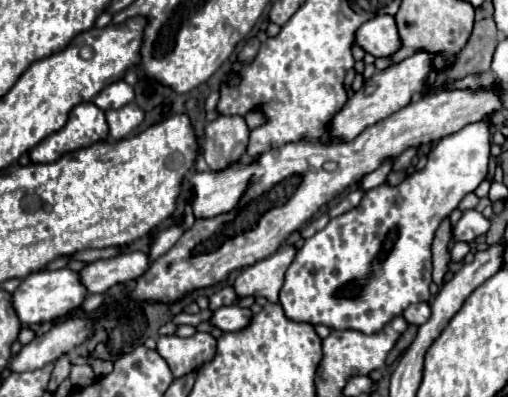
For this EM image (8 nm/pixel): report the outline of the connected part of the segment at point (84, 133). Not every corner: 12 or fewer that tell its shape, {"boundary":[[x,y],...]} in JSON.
{"boundary":[[94,103],[72,109],[68,123],[40,141],[30,159],[56,161],[108,137]]}

